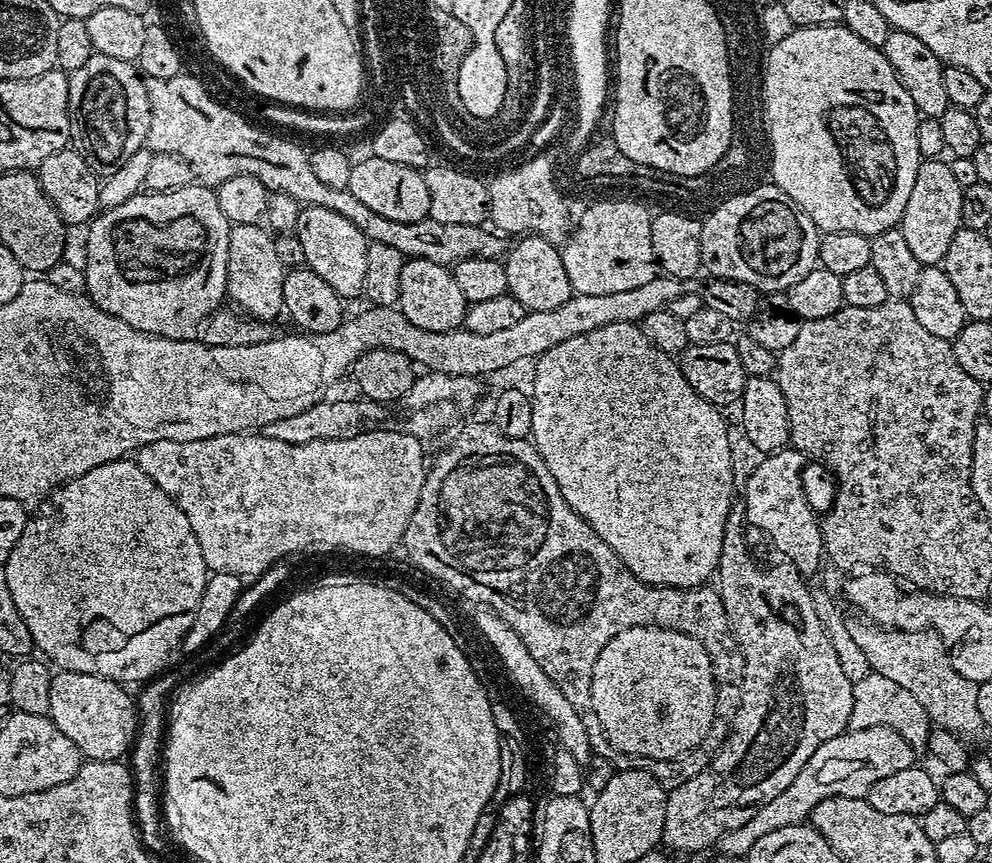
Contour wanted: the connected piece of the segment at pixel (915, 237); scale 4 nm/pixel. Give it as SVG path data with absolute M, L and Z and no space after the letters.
M921 159L918 174L914 178L914 187L910 190L910 198L906 198L906 210L898 225L902 238L910 246L914 258L922 266L936 266L943 261L946 250L950 250L950 242L954 234L962 227L962 198L965 185L954 178L949 161Z

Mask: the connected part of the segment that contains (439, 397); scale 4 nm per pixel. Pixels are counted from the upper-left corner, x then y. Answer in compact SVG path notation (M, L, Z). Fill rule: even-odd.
M425 371L423 374L417 375L416 381L410 386L410 390L406 390L406 394L402 394L402 398L392 400L388 404L363 398L355 398L356 400L331 400L331 398L325 398L298 414L290 414L290 418L278 418L278 422L270 422L263 428L262 432L270 439L286 442L287 444L305 444L306 442L318 442L319 440L341 440L342 438L354 438L358 434L366 434L367 432L406 434L407 436L416 436L422 442L428 442L431 436L438 435L443 428L458 423L479 402L480 384L481 381L474 376L451 376L441 372Z

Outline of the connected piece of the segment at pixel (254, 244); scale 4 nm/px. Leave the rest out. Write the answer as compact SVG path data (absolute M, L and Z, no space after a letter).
M263 223L234 224L230 227L230 254L226 258L226 296L229 301L233 300L237 304L235 307L245 317L261 322L272 322L276 315L284 312L282 286L286 269L280 261L276 241L277 237Z

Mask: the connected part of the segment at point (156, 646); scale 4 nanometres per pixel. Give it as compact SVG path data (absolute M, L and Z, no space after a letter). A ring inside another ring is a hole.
M132 458L111 460L74 478L51 493L48 502L45 508L38 509L36 516L34 512L29 519L28 525L22 530L22 538L18 538L6 562L6 586L10 586L10 598L14 598L14 606L18 606L18 614L22 614L30 630L33 645L39 651L41 648L45 652L43 655L57 669L65 672L94 674L107 680L115 680L121 686L143 685L163 669L160 667L171 658L172 651L183 645L184 636L194 622L198 602L202 602L202 590L206 590L210 575L202 558L202 546L198 546L198 538L194 538L194 530L190 530L186 514L182 514L182 510L168 497L166 490L162 490L150 478L146 478L146 474L142 474L142 470Z

